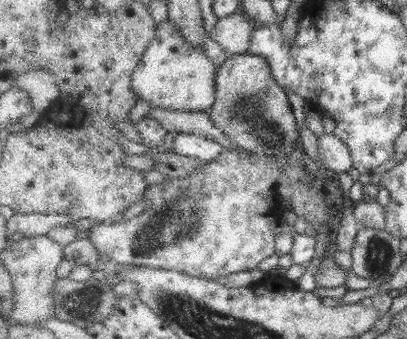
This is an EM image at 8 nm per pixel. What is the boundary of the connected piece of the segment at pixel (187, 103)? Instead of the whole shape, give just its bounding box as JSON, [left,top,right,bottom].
[133,19,218,112]

